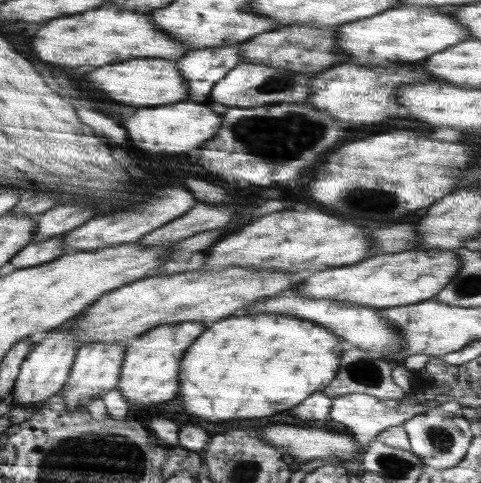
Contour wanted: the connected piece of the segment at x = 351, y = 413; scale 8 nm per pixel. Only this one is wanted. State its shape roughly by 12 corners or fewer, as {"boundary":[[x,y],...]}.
{"boundary":[[377,397],[333,398],[329,418],[362,446],[380,432],[427,412],[430,404],[392,408]]}

